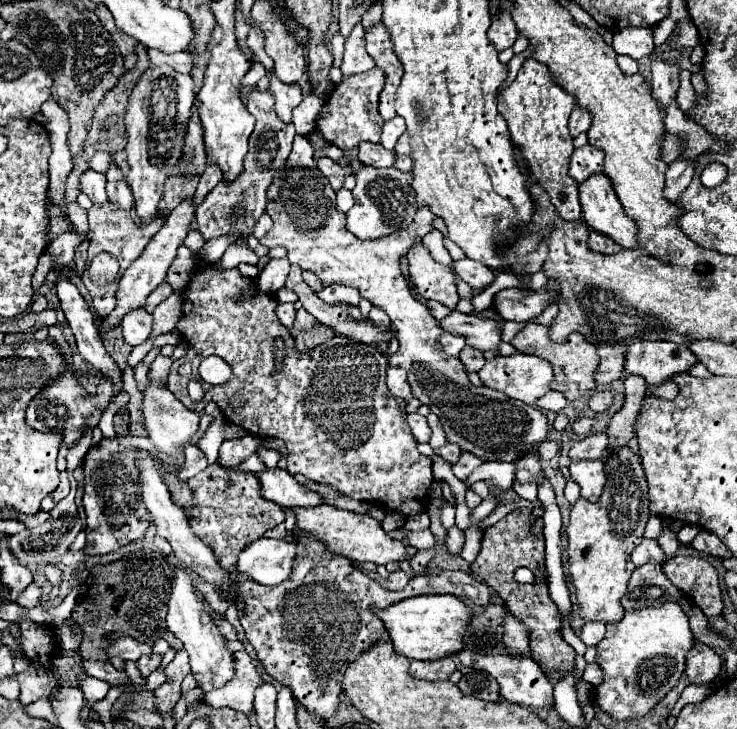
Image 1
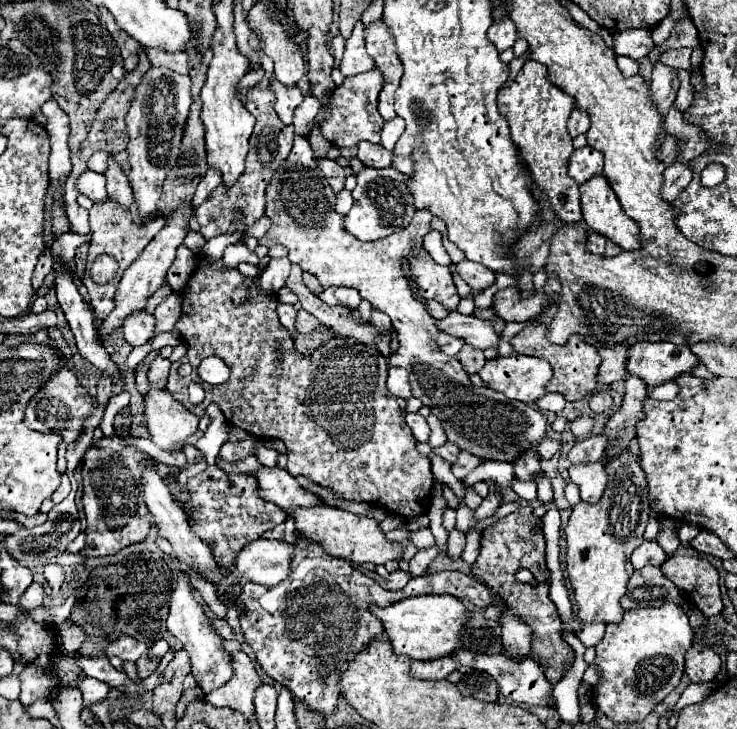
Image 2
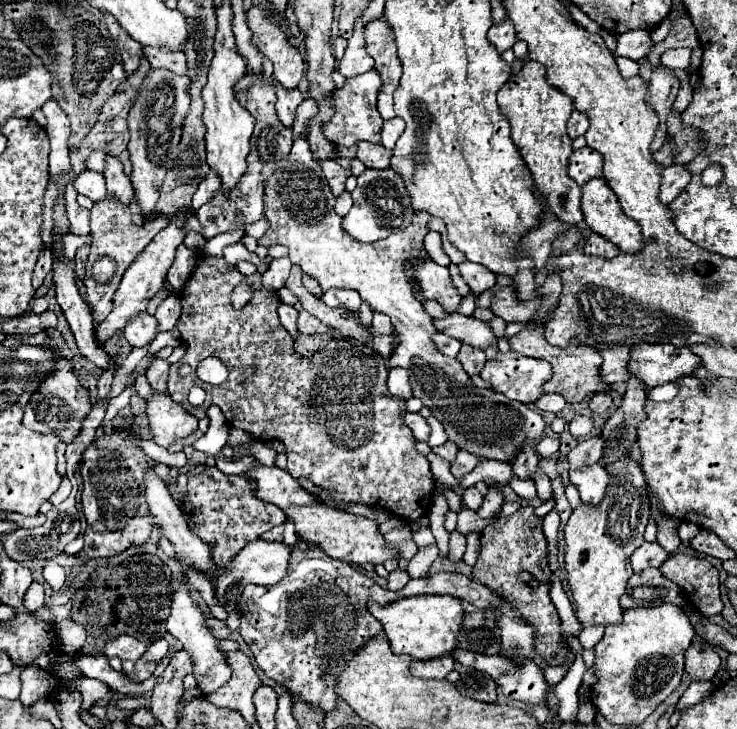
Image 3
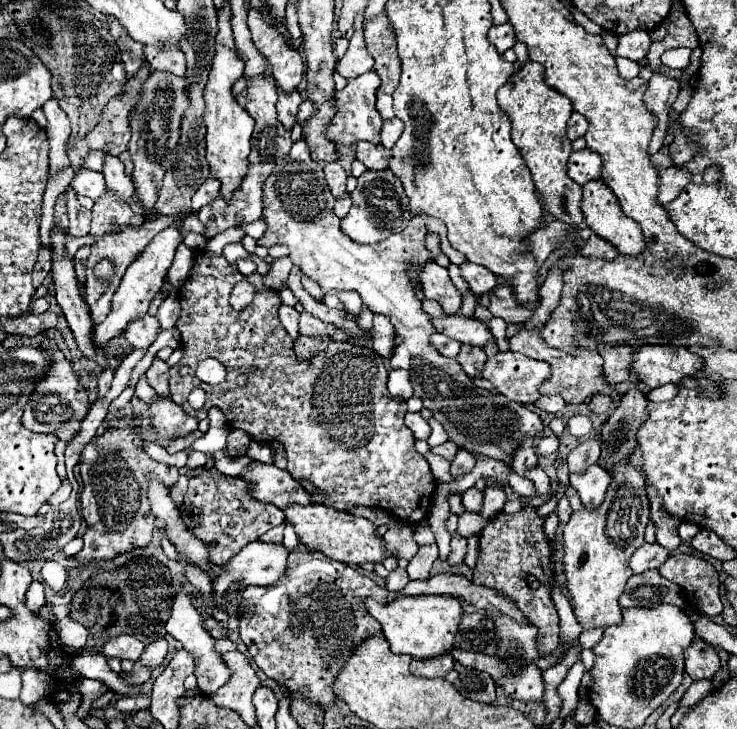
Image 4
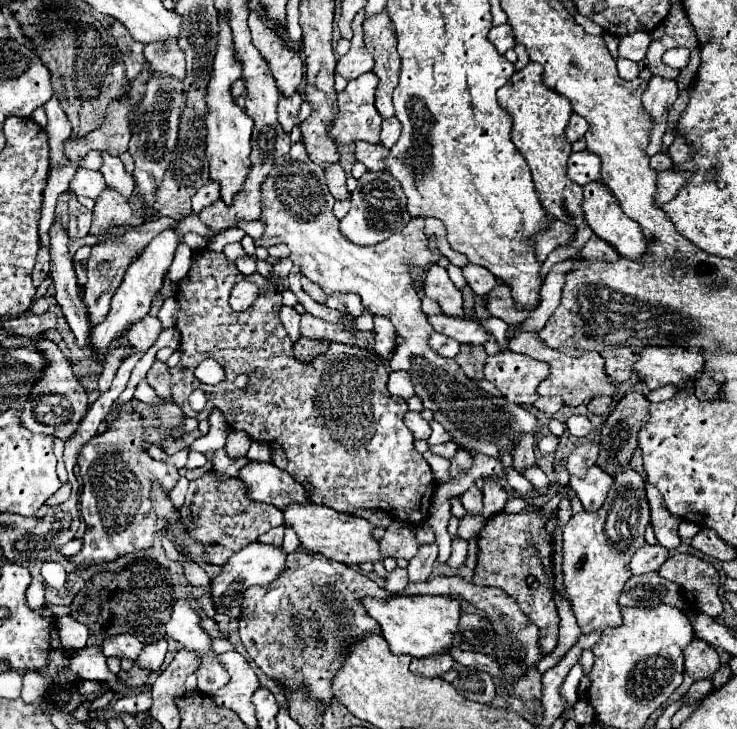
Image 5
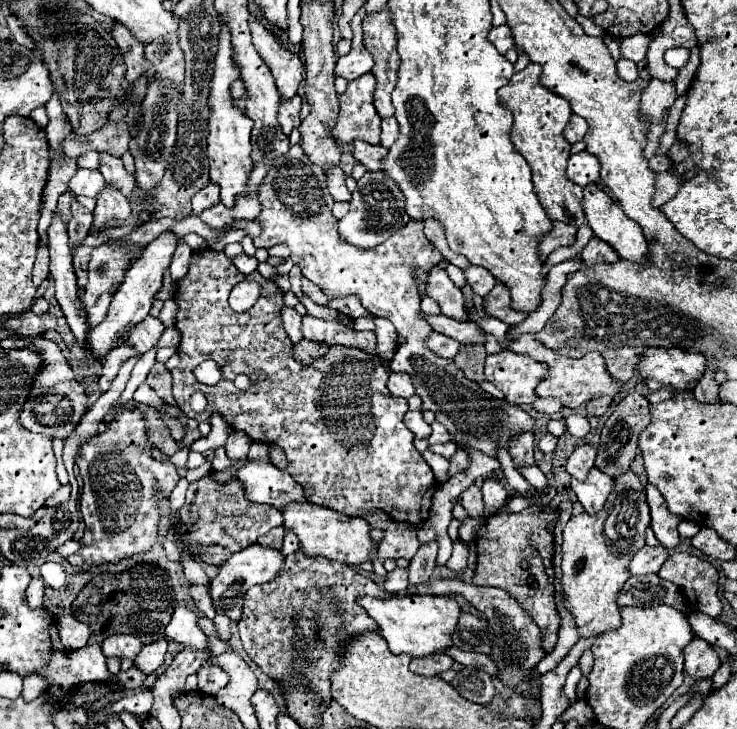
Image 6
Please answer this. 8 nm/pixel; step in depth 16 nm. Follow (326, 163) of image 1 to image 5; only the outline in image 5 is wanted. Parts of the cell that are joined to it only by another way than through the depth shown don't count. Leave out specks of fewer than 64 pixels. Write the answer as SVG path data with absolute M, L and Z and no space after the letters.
M330 164L328 168L324 168L326 172L326 180L328 180L328 188L332 192L332 196L336 200L342 200L342 198L348 198L348 190L346 190L346 172L342 170L340 164Z

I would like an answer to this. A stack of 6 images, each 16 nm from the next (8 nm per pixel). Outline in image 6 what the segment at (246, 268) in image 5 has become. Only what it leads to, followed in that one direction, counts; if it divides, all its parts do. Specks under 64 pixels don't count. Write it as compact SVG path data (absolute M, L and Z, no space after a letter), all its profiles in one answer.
M245 254L238 256L233 260L233 264L244 275L249 275L257 269L257 260L255 257L249 257Z

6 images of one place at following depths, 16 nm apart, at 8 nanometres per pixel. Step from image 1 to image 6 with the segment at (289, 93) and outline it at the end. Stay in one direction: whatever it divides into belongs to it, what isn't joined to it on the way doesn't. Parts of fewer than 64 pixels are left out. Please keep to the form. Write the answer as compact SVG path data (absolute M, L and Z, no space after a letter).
M296 94L292 98L282 98L280 100L280 106L278 106L278 122L280 126L284 128L284 132L292 132L292 128L300 126L300 118L298 118L298 112L300 112L300 104L302 104L302 98Z

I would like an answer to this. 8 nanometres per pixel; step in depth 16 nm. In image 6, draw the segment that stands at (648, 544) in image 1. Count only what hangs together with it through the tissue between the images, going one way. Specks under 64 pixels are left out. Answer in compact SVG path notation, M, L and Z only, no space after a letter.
M644 546L640 548L630 562L630 572L640 576L640 574L648 574L648 572L658 572L660 566L666 562L668 558L668 550L664 546Z

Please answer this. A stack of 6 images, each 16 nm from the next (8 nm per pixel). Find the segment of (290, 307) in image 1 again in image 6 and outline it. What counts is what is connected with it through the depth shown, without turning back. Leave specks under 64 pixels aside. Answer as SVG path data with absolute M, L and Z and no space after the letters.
M288 306L282 308L282 324L284 324L284 328L286 328L286 332L294 344L302 338L300 320L302 320L302 316L294 308L288 308Z

